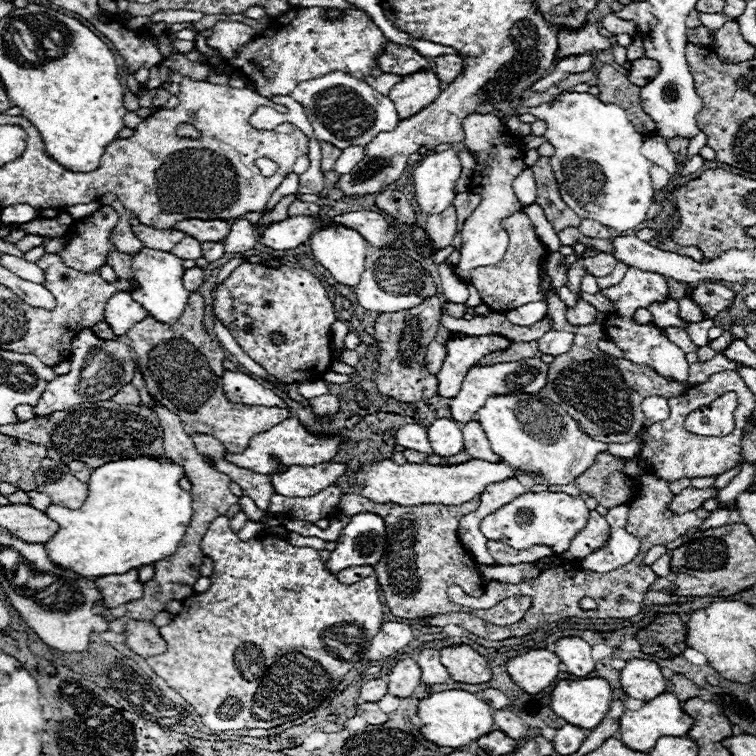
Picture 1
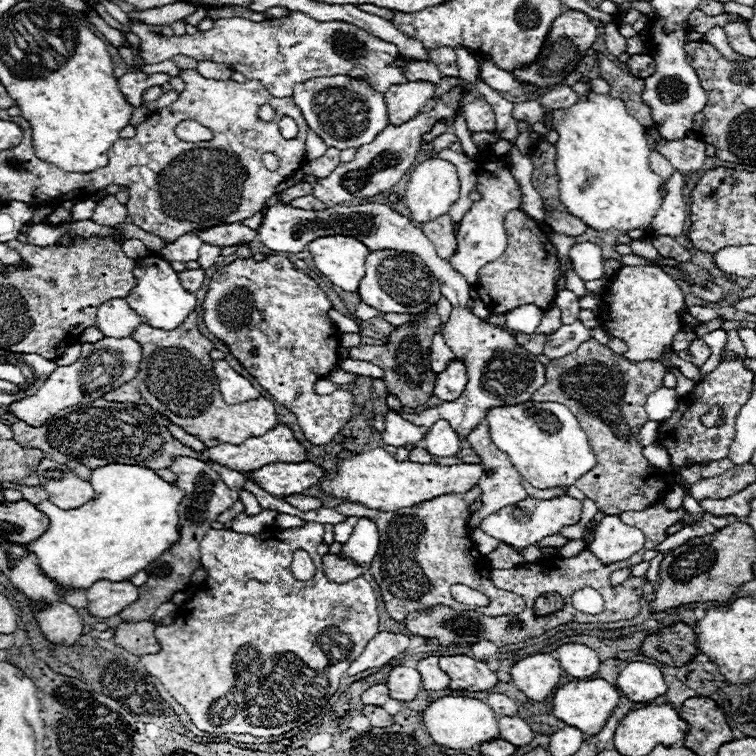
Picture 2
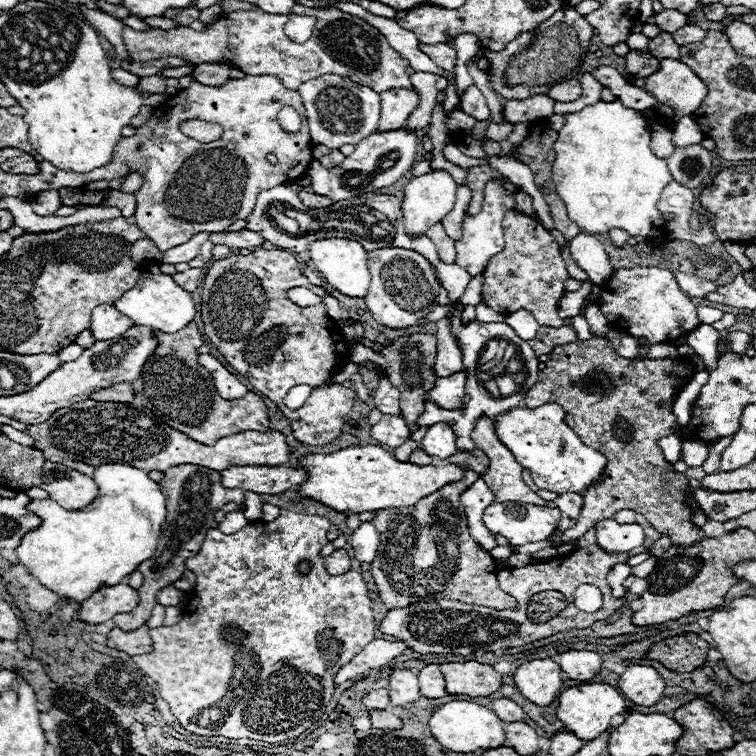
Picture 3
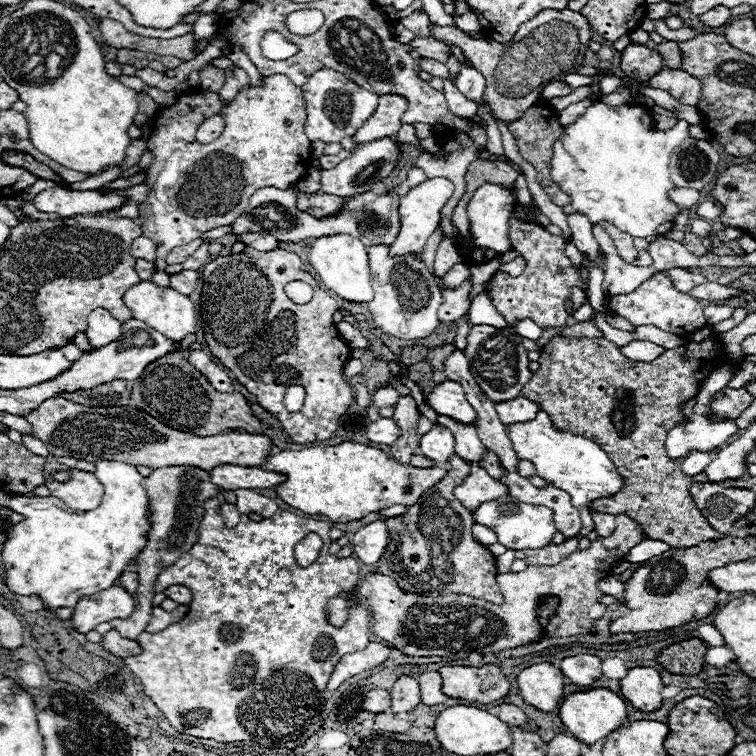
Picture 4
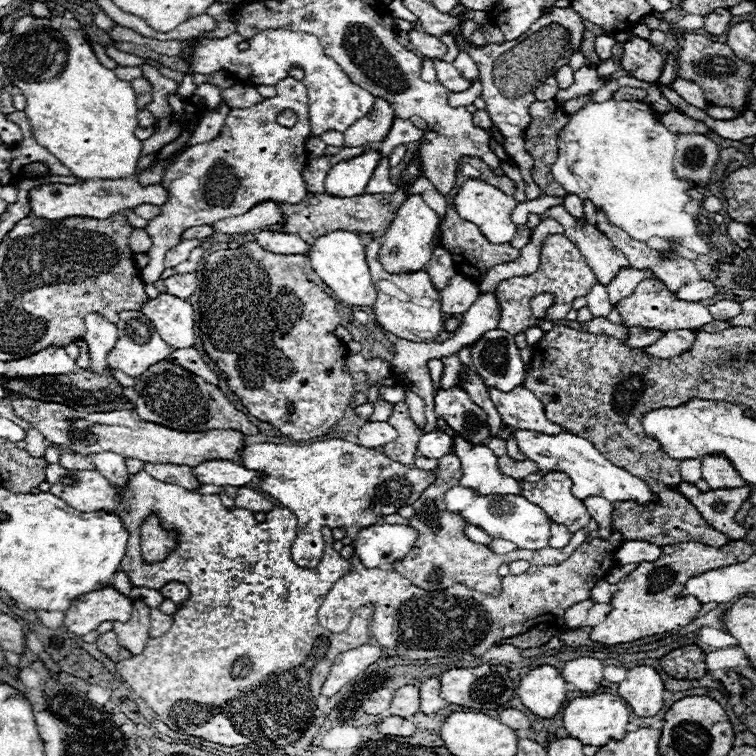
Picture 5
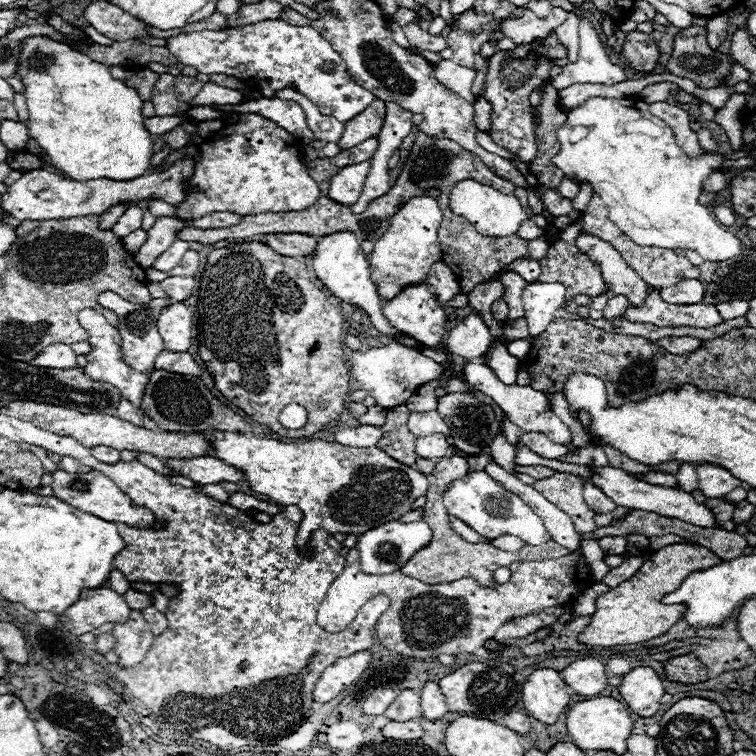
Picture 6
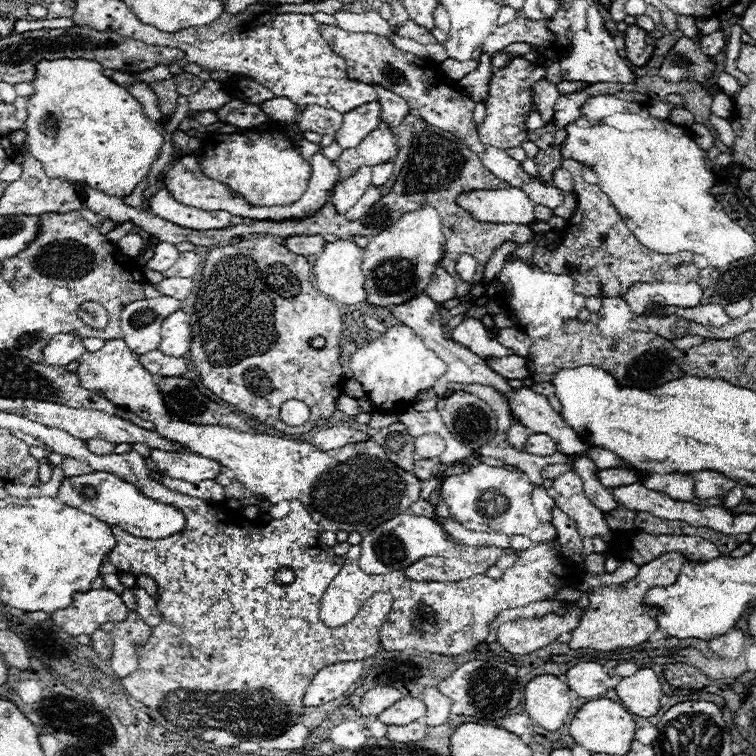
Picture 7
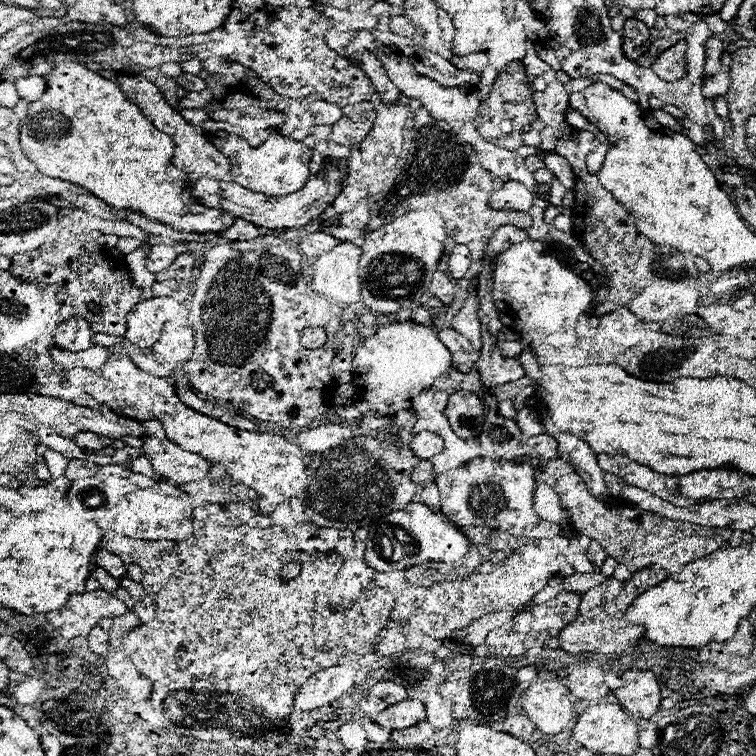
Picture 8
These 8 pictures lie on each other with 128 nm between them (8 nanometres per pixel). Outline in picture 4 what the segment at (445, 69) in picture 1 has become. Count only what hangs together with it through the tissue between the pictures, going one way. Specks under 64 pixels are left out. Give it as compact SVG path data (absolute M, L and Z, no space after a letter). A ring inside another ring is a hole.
M416 36L410 46L424 58L434 58L434 60L440 60L440 62L446 62L448 56L450 56L450 48L442 42L442 40L436 40L436 38L420 38Z

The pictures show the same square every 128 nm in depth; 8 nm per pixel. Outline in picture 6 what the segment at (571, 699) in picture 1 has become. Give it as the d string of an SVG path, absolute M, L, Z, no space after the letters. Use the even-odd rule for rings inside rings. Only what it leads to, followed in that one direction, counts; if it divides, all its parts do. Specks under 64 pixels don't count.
M596 696L590 700L576 702L566 710L566 726L574 744L582 750L614 750L622 754L626 748L626 738L632 734L632 718L622 702L612 696Z

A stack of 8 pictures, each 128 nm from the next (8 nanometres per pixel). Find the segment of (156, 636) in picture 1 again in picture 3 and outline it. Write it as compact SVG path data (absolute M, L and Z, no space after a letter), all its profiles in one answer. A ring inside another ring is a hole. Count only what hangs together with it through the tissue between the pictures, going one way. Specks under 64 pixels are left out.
M142 624L136 632L124 632L120 628L114 628L108 636L108 642L106 642L110 648L116 648L116 650L122 650L130 656L134 654L148 654L154 650L152 646L152 640L150 640L150 628L146 624Z

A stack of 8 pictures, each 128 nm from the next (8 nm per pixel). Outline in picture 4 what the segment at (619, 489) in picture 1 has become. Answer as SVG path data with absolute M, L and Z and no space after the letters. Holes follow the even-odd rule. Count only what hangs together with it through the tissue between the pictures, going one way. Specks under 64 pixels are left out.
M556 336L540 350L540 368L524 386L522 396L528 396L528 400L536 400L536 404L540 404L544 412L548 412L556 428L576 432L578 436L584 436L594 444L600 444L600 448L604 448L604 452L608 452L608 456L614 460L620 476L624 476L624 488L620 488L616 496L594 500L588 506L590 512L628 514L630 518L638 520L642 530L652 540L662 540L678 548L690 548L706 540L722 538L722 534L716 532L702 516L702 512L696 508L692 496L688 494L688 486L692 486L692 476L682 472L680 460L672 460L666 456L664 438L672 430L672 426L682 420L680 404L698 392L704 378L716 368L718 362L730 364L732 360L724 356L722 344L716 336L708 338L702 344L686 342L680 348L666 350L652 362L628 360L626 356L622 356L620 348L606 338Z

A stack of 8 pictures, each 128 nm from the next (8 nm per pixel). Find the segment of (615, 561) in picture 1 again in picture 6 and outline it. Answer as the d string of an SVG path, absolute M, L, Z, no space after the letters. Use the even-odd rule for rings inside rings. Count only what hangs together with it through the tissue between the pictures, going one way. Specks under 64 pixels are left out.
M590 482L584 484L584 500L596 514L608 514L608 512L612 512L616 508L616 504L602 490L592 486ZM600 538L598 540L598 544L600 544L600 548L604 550L604 552L608 552L608 554L622 554L622 552L626 551L627 540L624 538Z

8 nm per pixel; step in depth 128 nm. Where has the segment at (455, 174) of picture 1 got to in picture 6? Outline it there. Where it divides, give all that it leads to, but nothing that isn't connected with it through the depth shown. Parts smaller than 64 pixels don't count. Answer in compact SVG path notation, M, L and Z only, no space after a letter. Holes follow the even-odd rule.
M416 196L394 214L390 228L380 240L376 240L374 252L370 254L370 266L374 268L370 276L376 282L382 300L394 298L406 284L418 284L426 280L430 266L442 258L438 240L440 222L442 212L438 208L438 202L430 196Z

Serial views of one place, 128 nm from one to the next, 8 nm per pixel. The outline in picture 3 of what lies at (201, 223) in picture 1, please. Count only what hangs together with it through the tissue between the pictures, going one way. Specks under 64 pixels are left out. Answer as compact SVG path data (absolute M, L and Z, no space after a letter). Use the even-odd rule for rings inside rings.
M238 230L238 232L214 232L210 234L210 242L224 244L228 248L258 248L264 244L264 238L252 230Z

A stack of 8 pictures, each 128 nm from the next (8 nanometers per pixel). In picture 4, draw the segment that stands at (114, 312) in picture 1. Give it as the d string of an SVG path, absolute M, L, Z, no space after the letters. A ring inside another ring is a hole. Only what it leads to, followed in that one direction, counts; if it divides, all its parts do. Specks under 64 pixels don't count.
M96 308L88 314L88 330L86 336L92 342L92 348L100 348L118 340L122 334L122 322L118 322L108 310Z

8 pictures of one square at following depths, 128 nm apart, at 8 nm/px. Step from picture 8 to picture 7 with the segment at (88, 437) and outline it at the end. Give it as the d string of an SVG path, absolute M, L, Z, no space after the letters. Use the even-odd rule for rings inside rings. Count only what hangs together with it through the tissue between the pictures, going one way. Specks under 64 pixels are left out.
M88 440L88 448L90 448L92 452L96 452L96 454L104 456L104 454L112 454L114 448L116 448L116 444L106 442L106 440Z

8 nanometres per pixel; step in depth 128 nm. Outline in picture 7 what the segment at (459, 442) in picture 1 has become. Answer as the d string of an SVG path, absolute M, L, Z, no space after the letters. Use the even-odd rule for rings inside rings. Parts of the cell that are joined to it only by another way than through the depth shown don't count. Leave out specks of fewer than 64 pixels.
M424 434L416 438L414 450L418 454L418 458L430 458L436 460L442 452L444 452L444 440L436 434Z

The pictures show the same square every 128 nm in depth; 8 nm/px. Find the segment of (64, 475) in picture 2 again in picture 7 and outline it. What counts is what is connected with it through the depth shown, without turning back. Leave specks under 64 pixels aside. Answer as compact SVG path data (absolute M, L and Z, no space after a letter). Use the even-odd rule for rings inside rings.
M92 472L92 474L82 474L82 476L72 476L64 478L58 490L58 500L78 508L86 514L96 516L98 520L110 524L110 526L120 526L122 530L130 532L132 536L142 536L142 538L166 538L176 532L182 532L186 520L184 514L172 506L158 504L146 496L142 496L132 484L118 480L110 472Z

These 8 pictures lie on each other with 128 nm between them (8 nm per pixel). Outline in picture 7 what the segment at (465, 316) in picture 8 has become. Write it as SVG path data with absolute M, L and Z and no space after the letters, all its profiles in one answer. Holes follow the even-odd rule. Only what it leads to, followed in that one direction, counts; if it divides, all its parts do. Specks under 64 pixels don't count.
M466 318L462 320L454 330L452 330L452 340L456 340L458 344L464 344L470 352L476 352L476 356L480 358L502 358L502 356L510 356L512 350L504 348L500 342L492 340L484 328L484 324L476 318Z

